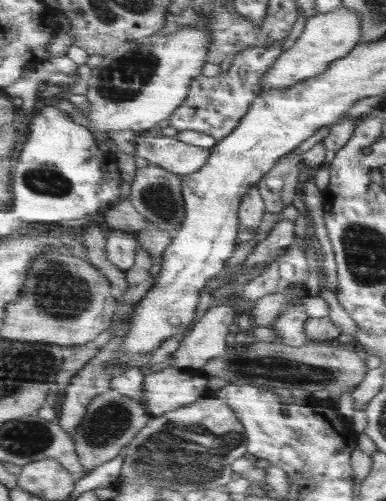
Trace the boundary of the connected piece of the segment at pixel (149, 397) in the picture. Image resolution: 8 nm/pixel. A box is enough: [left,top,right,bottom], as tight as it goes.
[143,366,208,416]

